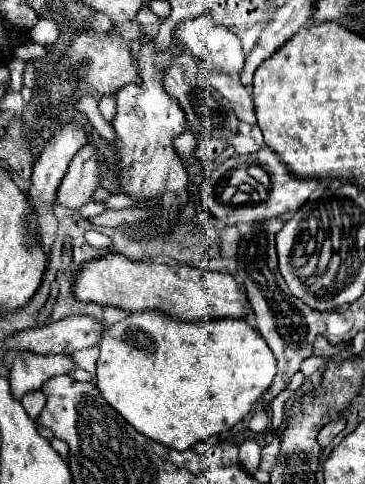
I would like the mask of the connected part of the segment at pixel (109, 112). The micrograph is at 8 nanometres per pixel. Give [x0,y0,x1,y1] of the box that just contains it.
[100,96,116,122]

